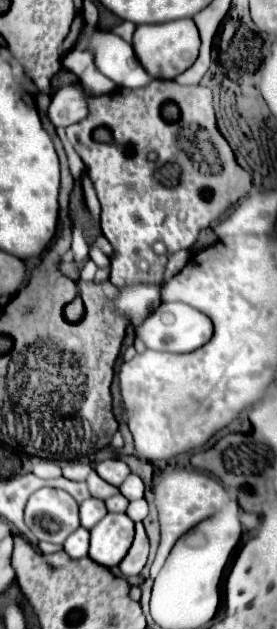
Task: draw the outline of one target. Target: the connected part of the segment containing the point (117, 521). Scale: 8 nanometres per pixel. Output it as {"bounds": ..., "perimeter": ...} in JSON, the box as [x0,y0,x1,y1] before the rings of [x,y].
{"bounds":[88,514,134,568],"perimeter":[[[106,514],[92,530],[90,530],[90,552],[88,556],[112,568],[120,564],[126,556],[134,538],[134,522],[126,514]]]}

